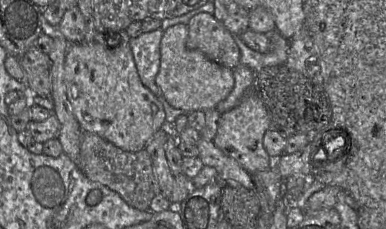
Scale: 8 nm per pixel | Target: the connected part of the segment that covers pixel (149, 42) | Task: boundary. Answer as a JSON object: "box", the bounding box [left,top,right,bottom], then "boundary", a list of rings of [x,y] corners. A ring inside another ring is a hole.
{"box":[128,29,170,105],"boundary":[[[162,29],[142,33],[136,38],[130,38],[128,44],[142,83],[153,91],[160,102],[164,101],[170,105],[155,82],[160,67],[160,43],[163,33]]]}

